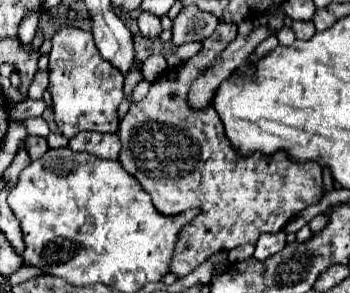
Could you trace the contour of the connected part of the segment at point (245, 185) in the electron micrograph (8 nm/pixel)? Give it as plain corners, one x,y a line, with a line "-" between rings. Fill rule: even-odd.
219,23
213,35
205,39
203,49
183,69
169,71
153,81
147,97
133,105
119,123
119,137
123,141
119,161
151,195
157,211
177,215
185,209
201,209
195,221
179,233
171,261
171,273
177,277
189,275
219,251
231,251
243,243
255,245
261,233
281,231
305,207
319,203
323,197
323,171
317,163
291,163
285,153
271,157
255,153
243,159
231,149
223,123
211,105
203,111
187,109
191,79
235,37
237,25

